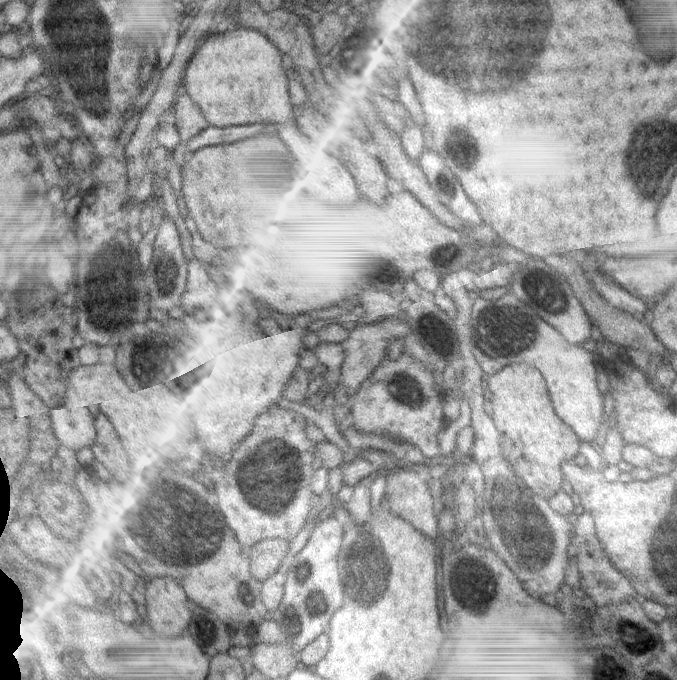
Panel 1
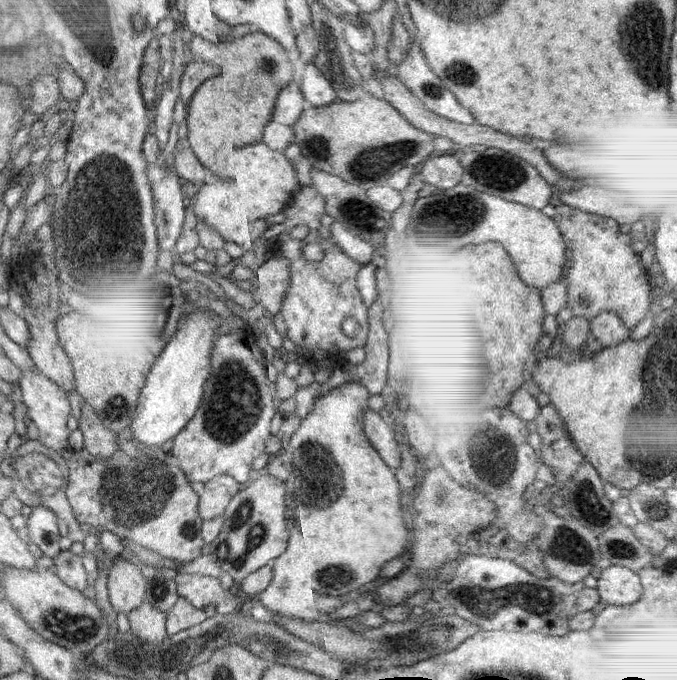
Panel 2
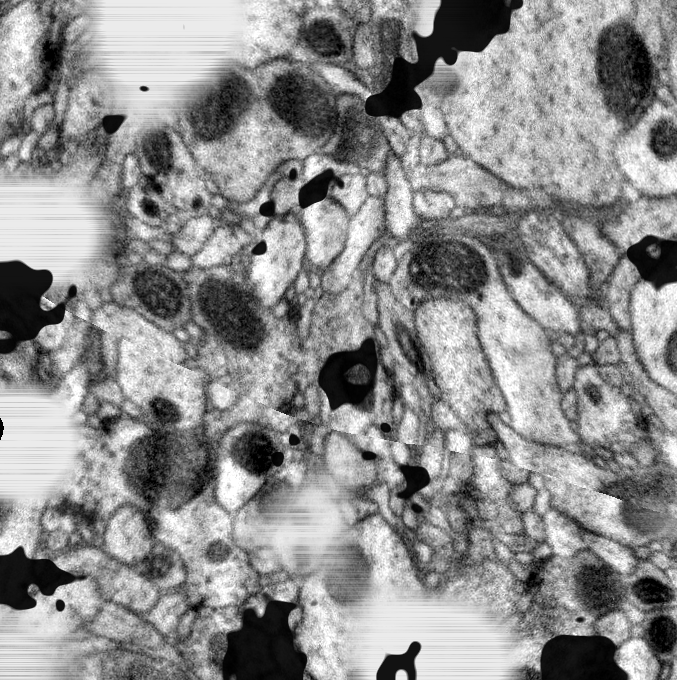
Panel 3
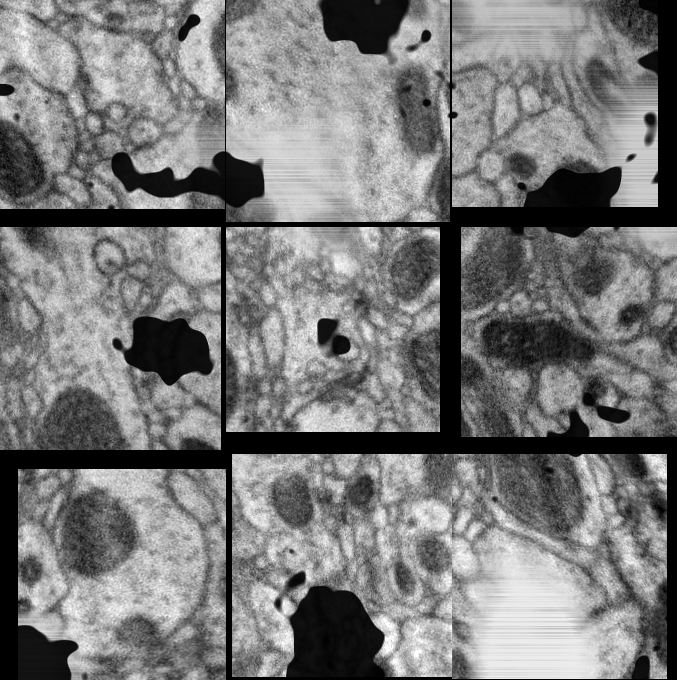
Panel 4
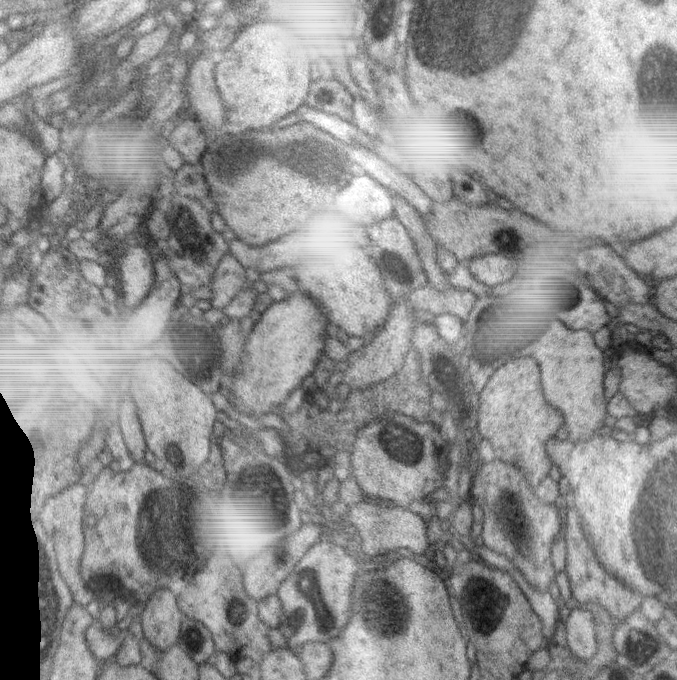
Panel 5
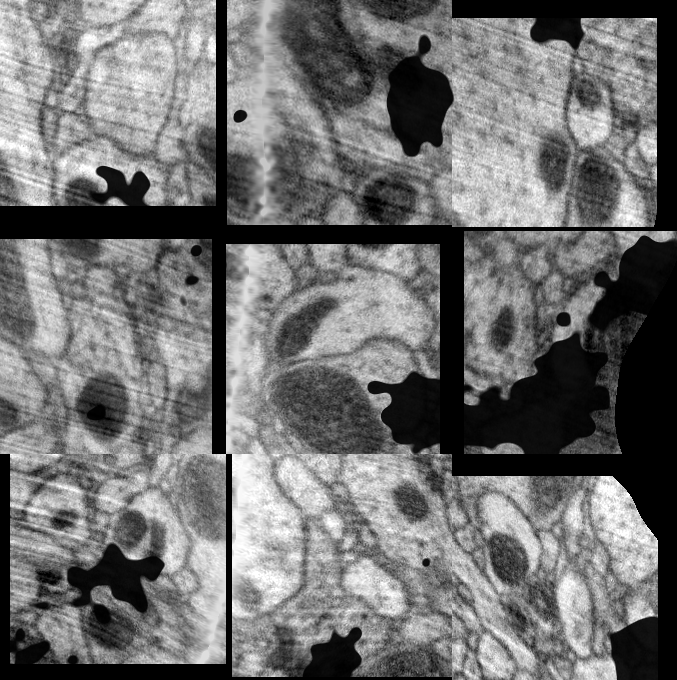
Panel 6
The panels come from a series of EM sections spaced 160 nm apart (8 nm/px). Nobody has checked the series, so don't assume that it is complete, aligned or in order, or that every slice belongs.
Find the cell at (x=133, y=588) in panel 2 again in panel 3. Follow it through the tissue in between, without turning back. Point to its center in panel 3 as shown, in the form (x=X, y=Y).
(x=126, y=534)

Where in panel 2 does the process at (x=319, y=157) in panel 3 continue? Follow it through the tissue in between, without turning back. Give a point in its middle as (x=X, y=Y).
(x=316, y=87)

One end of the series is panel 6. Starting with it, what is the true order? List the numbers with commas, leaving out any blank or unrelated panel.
6, 4, 2, 1, 5, 3

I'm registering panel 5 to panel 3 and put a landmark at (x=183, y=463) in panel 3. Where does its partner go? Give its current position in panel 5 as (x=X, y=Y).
(x=198, y=518)

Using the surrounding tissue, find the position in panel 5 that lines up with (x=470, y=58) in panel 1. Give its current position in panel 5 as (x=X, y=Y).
(x=465, y=51)

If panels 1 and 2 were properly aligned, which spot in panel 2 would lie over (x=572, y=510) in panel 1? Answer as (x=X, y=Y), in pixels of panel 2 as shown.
(x=533, y=409)

